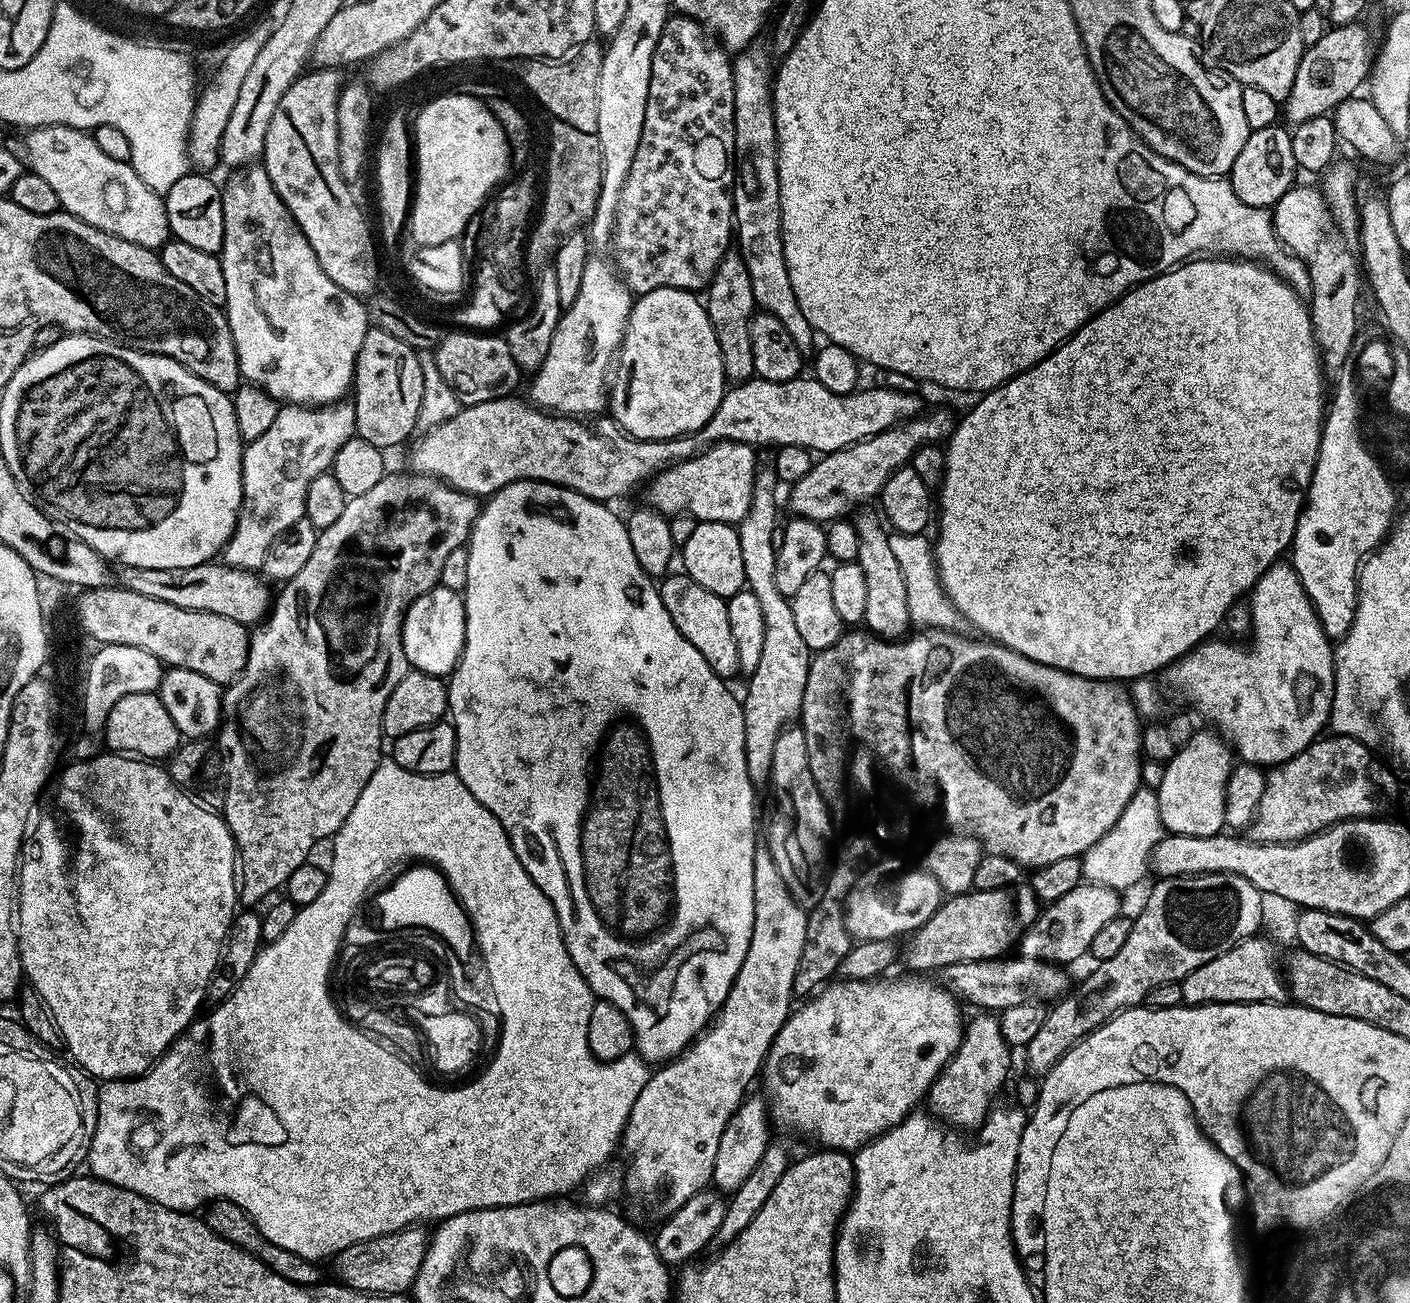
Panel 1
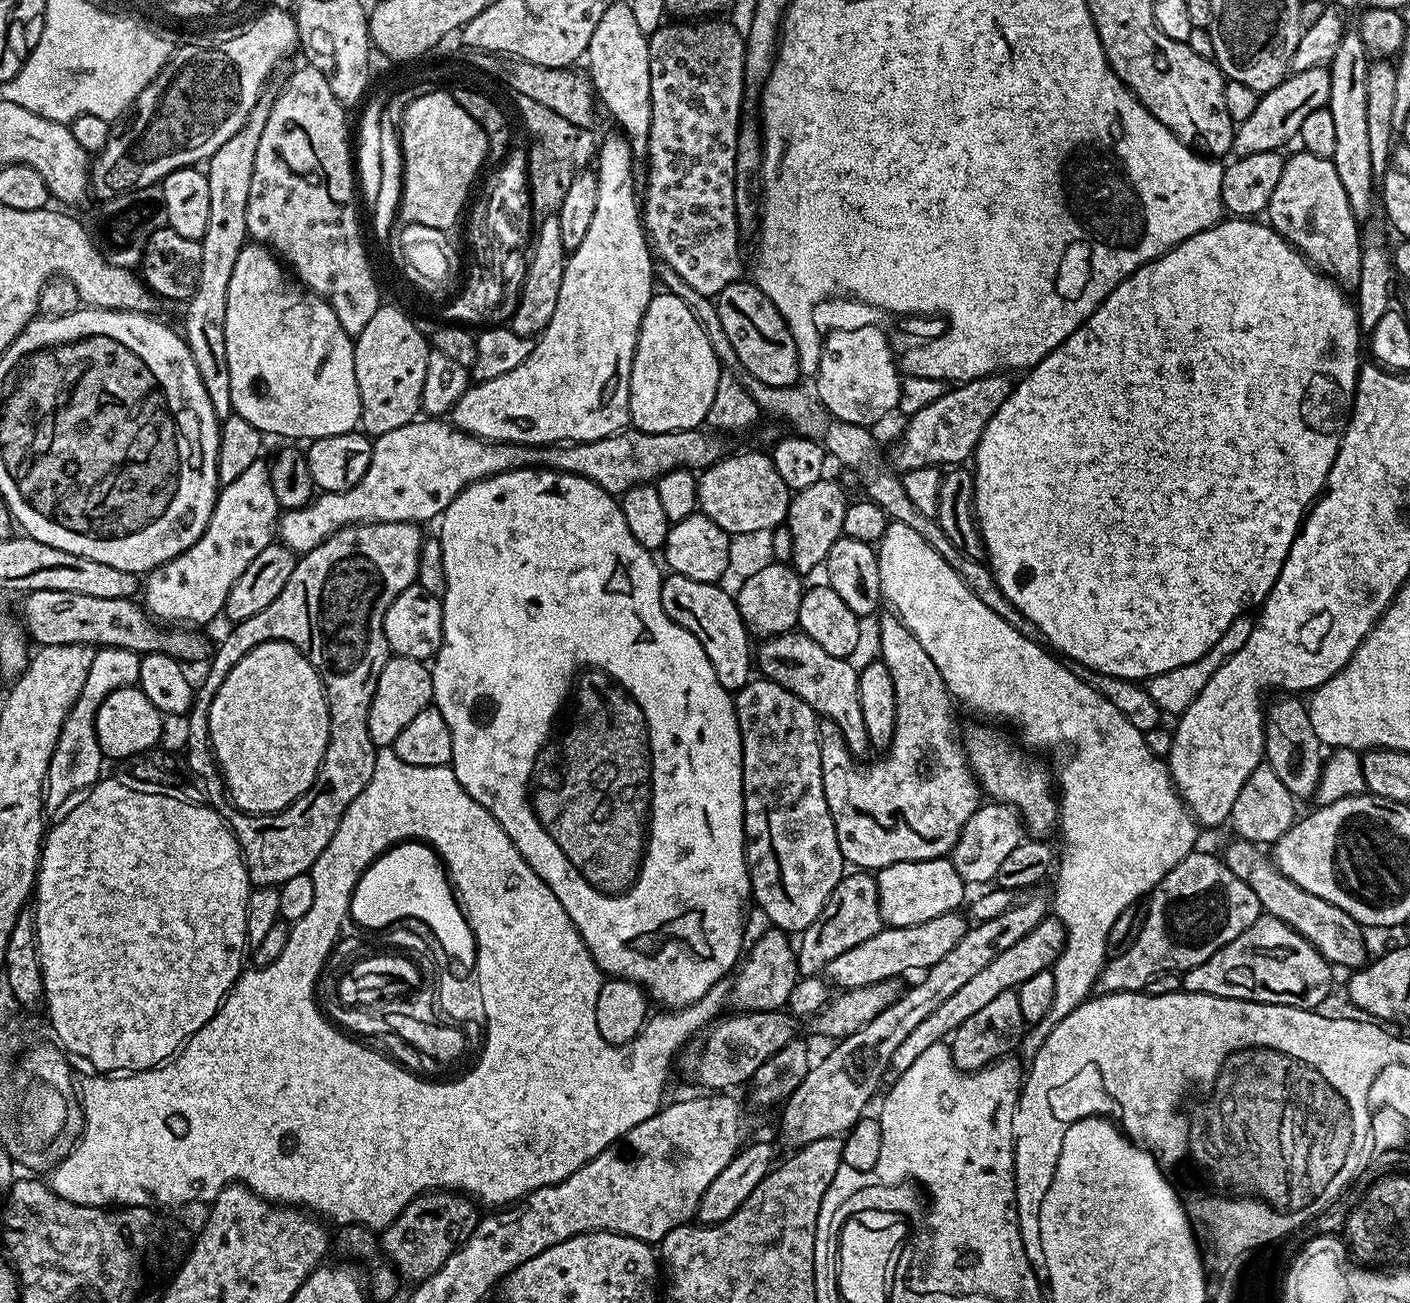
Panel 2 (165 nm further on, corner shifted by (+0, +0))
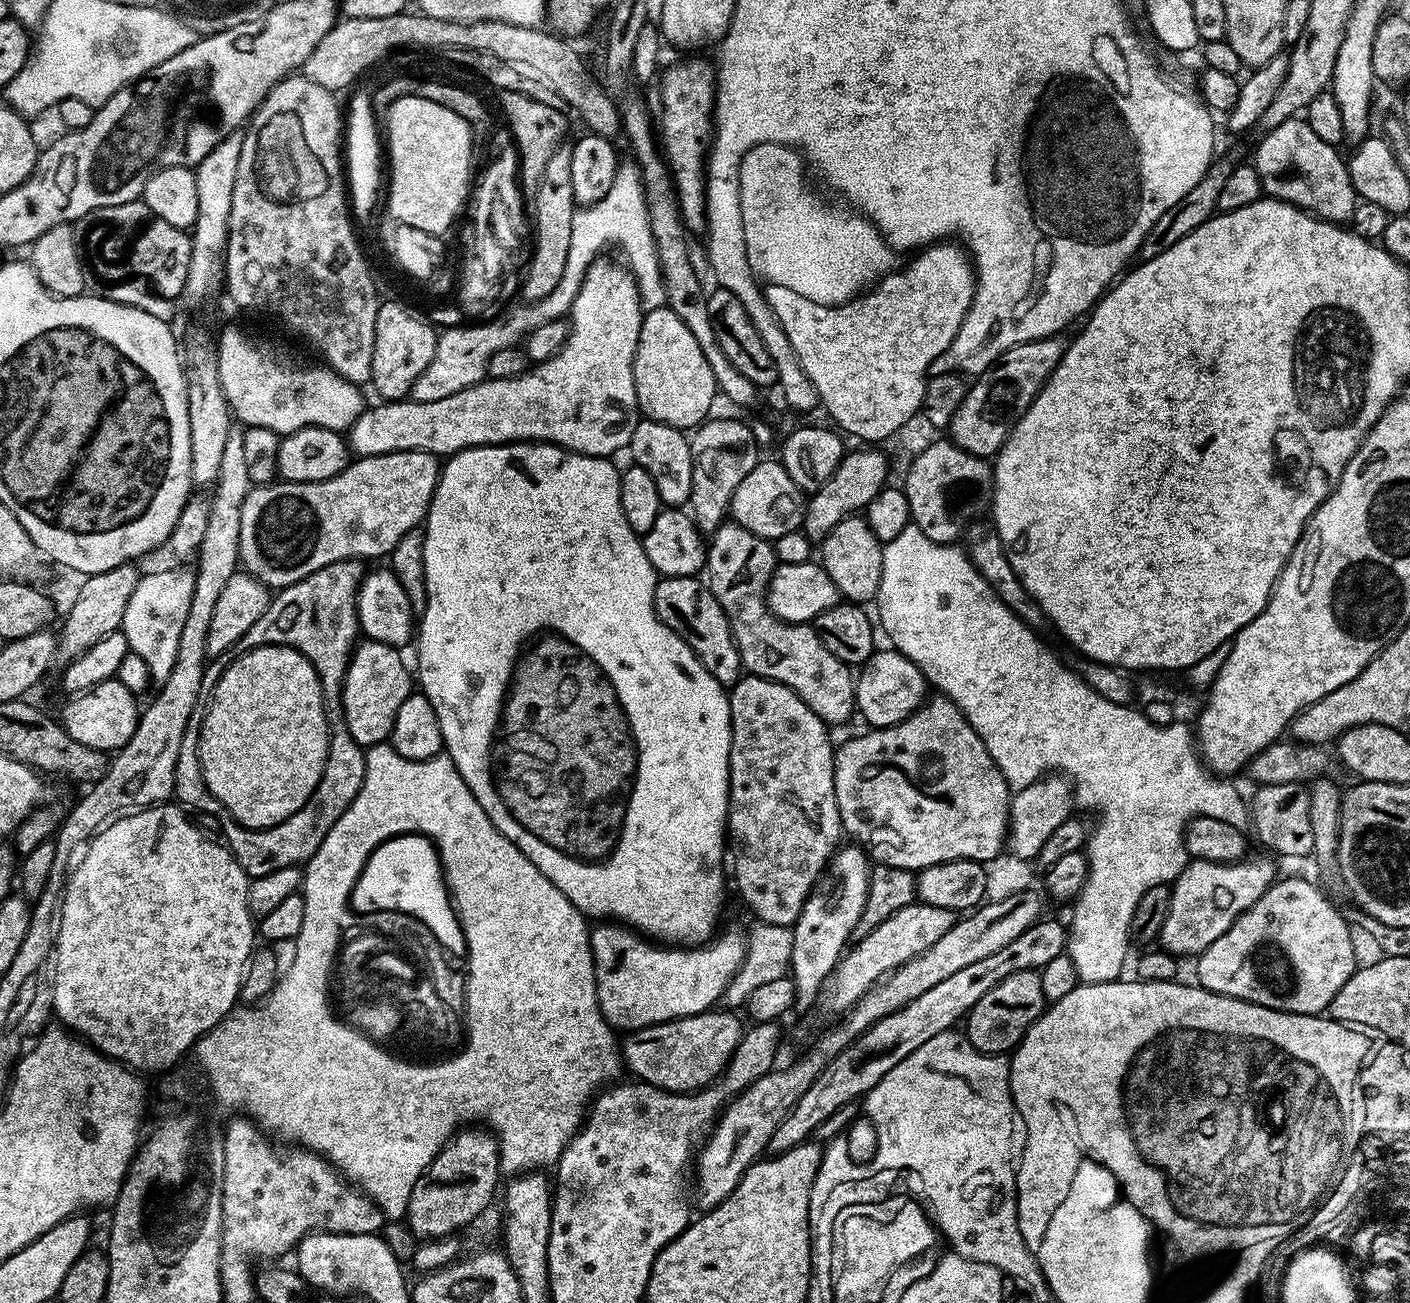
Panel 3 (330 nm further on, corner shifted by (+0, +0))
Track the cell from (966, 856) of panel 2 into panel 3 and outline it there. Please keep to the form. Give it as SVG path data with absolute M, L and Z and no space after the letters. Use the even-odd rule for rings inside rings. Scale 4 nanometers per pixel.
M1049 774L1019 789L1008 805L1007 851L1017 860L1035 861L1046 838L1050 838L1050 834L1054 834L1054 830L1058 830L1073 812L1074 788L1063 775Z

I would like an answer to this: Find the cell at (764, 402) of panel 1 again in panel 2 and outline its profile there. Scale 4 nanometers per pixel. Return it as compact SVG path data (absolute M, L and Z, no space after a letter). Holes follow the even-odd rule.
M417 418L406 426L398 426L398 430L390 430L386 434L372 440L370 466L366 474L358 482L358 486L350 486L350 490L341 492L320 492L306 506L289 508L278 521L279 543L297 554L314 550L327 536L334 535L340 528L348 528L352 524L385 524L386 522L406 522L419 525L420 520L435 521L454 502L454 498L464 488L474 482L485 480L487 476L497 476L503 472L513 472L519 468L543 468L554 472L569 472L575 476L594 482L602 490L613 494L622 494L639 484L650 484L666 475L670 470L681 467L689 470L703 470L716 463L729 451L723 435L712 430L691 428L685 432L640 432L629 427L623 432L615 432L594 442L574 444L497 444L494 440L483 440L477 436L463 432L455 424L444 418Z

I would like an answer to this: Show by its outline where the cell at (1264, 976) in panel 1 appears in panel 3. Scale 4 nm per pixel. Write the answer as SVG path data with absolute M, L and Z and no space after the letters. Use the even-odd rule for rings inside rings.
M1296 876L1289 880L1277 879L1250 910L1232 923L1222 938L1210 942L1208 949L1195 957L1199 987L1279 1012L1303 1016L1327 1013L1330 1002L1334 1002L1334 994L1346 986L1357 969L1350 932L1349 921L1344 921L1343 914L1310 881L1299 880Z

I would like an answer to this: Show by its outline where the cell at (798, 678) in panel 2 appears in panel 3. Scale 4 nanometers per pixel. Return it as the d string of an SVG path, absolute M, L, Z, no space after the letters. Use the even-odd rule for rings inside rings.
M725 522L721 524L717 532L711 533L710 543L706 548L706 573L710 581L710 587L714 598L722 606L722 610L728 615L728 621L732 627L732 637L740 651L740 663L745 673L753 676L761 676L767 680L778 682L790 690L794 690L818 714L818 718L829 726L844 724L856 712L856 685L854 672L849 665L844 664L818 638L815 627L811 623L788 624L779 620L768 609L767 590L770 578L777 566L776 550L773 541L763 540L758 534L750 534L741 524Z

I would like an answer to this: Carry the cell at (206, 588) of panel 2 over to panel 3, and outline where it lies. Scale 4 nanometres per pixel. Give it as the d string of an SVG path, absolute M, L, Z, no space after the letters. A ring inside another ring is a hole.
M167 566L161 572L147 572L141 575L134 594L130 594L130 602L126 602L126 614L122 631L128 647L134 654L142 658L148 667L148 675L157 685L170 678L170 670L174 670L174 654L178 654L178 638L182 634L182 626L186 622L186 613L190 611L190 598L194 598L196 573L188 566Z

